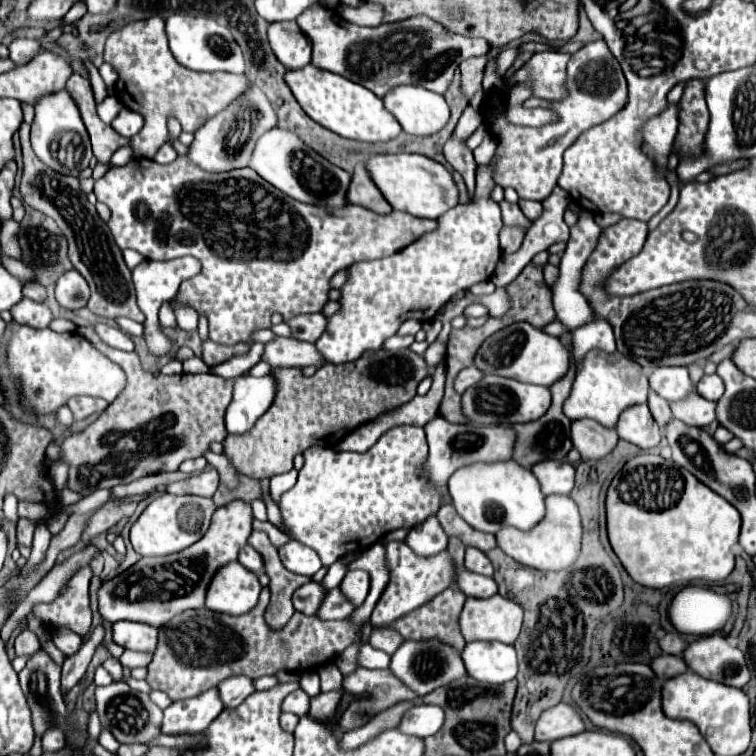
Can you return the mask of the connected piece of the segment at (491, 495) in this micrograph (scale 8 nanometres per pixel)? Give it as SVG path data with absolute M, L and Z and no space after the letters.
M515 460L471 464L459 468L447 482L449 496L457 514L481 532L499 532L499 528L515 526L521 530L533 528L545 516L545 496L537 478L529 468L515 464Z

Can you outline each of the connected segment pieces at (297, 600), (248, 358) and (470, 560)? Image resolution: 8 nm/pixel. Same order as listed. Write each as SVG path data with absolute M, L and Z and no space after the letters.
M311 580L311 582L303 584L301 588L297 588L297 590L293 592L291 602L293 602L293 608L295 608L297 612L303 612L303 614L307 614L307 616L313 616L313 614L317 612L317 608L319 608L323 596L325 596L323 586L321 586L319 582L313 582L313 580Z
M255 342L245 356L235 356L235 358L211 368L211 372L219 374L223 378L237 378L237 376L249 372L261 360L261 356L263 356L263 344Z
M467 548L465 550L465 562L463 566L471 572L477 572L477 574L483 574L483 576L493 576L493 564L491 560L477 548Z

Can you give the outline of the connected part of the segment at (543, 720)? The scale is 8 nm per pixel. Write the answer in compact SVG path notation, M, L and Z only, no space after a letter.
M557 704L549 710L545 710L537 724L535 724L535 740L539 742L553 742L565 736L573 736L583 732L583 720L577 714L577 710L569 704Z

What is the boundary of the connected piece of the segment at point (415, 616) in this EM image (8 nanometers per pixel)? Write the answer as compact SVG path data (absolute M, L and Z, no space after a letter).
M451 586L445 592L437 594L433 600L429 600L425 606L405 614L401 620L395 620L393 624L389 624L385 628L391 628L391 630L399 632L403 636L403 640L431 640L431 638L437 638L439 642L449 644L457 652L463 652L465 640L463 640L463 636L461 636L461 632L457 628L457 616L459 616L459 612L463 608L465 598L467 596L457 586Z

